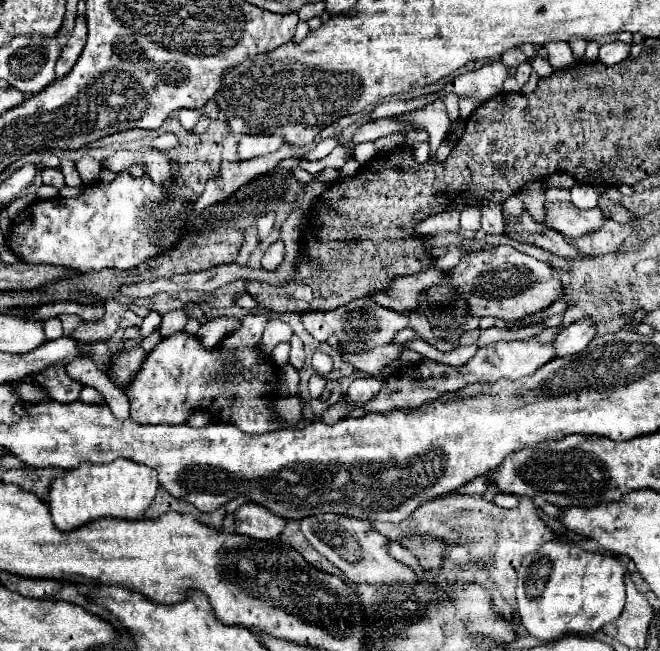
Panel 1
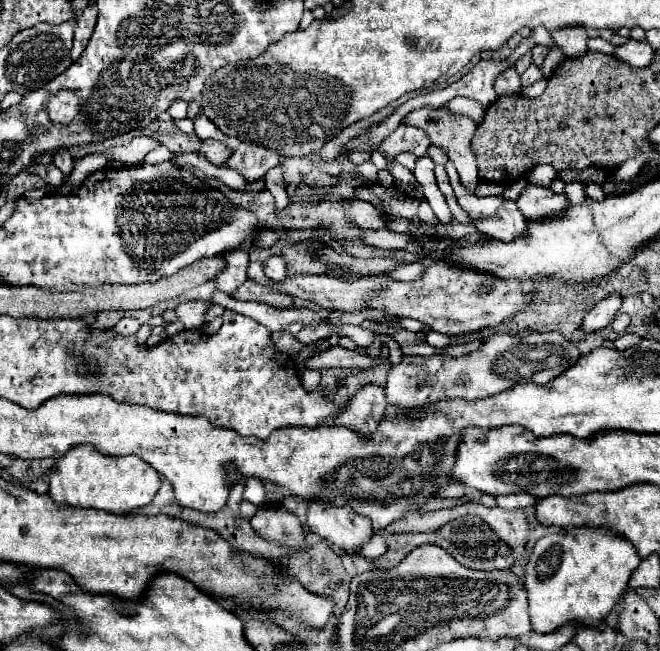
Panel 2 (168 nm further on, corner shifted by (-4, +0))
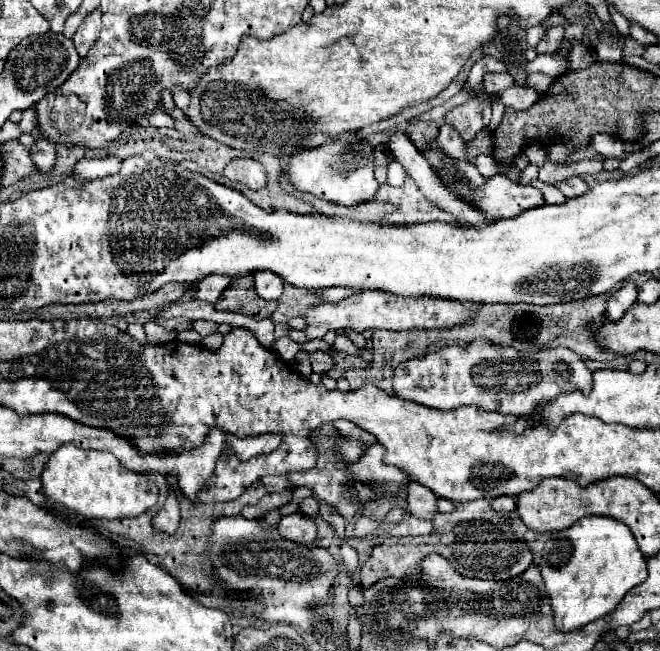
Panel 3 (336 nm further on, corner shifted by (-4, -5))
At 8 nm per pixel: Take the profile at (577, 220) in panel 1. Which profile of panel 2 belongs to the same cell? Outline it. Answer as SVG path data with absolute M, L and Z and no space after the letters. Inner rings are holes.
M528 184L516 204L520 206L524 218L540 218L568 208L570 200L566 198L566 194L556 194L550 188Z

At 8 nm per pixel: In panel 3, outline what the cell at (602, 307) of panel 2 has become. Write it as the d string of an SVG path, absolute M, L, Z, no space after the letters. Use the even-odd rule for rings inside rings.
M624 283L622 289L618 289L616 293L610 295L610 299L606 303L604 317L612 323L620 321L620 317L628 311L628 307L632 303L636 303L636 299L638 299L638 287L634 283Z

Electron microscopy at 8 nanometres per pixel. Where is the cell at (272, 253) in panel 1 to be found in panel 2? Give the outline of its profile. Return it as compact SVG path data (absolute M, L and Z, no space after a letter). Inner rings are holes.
M270 256L264 264L264 274L272 282L280 282L286 278L286 262L282 256Z

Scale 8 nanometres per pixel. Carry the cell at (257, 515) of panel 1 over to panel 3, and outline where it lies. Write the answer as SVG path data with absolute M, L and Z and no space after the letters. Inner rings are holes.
M292 513L282 517L282 521L278 523L278 533L294 543L310 545L316 539L316 521L302 513Z

